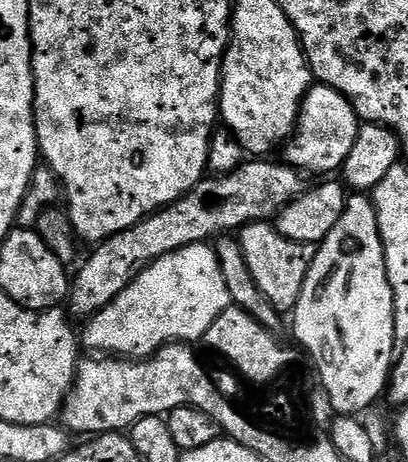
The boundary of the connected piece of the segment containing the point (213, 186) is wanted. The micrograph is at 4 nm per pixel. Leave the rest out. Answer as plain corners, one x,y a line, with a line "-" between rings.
250,158
226,176
214,174
203,178
175,204
147,216
128,230
116,233
111,240
102,241
91,251
94,253
87,258
86,265
78,273
73,273
68,297
69,315
95,316
141,276
152,262
176,250
213,241
223,234
237,233
248,224
273,221
307,191
306,180
307,177
291,164
277,164
274,158

